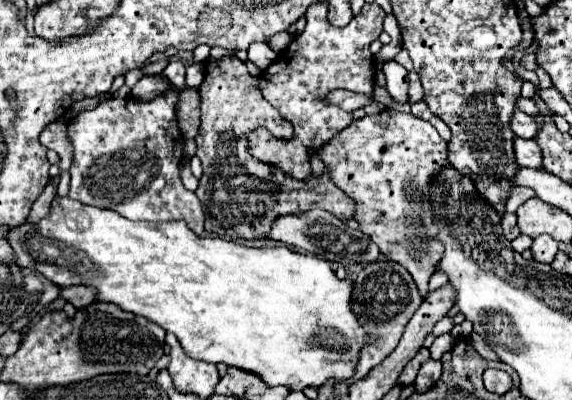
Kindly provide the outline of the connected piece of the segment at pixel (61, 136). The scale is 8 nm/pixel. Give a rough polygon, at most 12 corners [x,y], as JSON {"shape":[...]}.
{"shape":[[53,120],[43,128],[39,142],[61,156],[61,172],[69,170],[73,146],[67,124]]}

